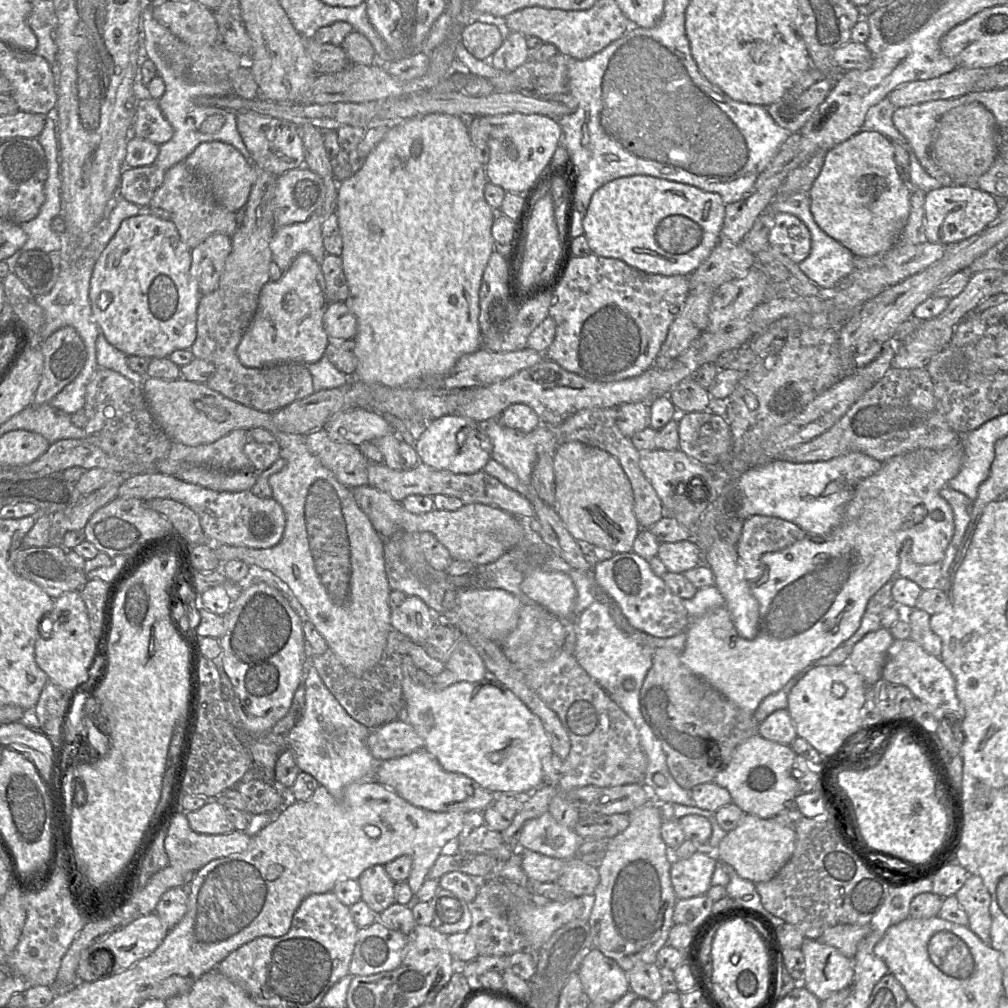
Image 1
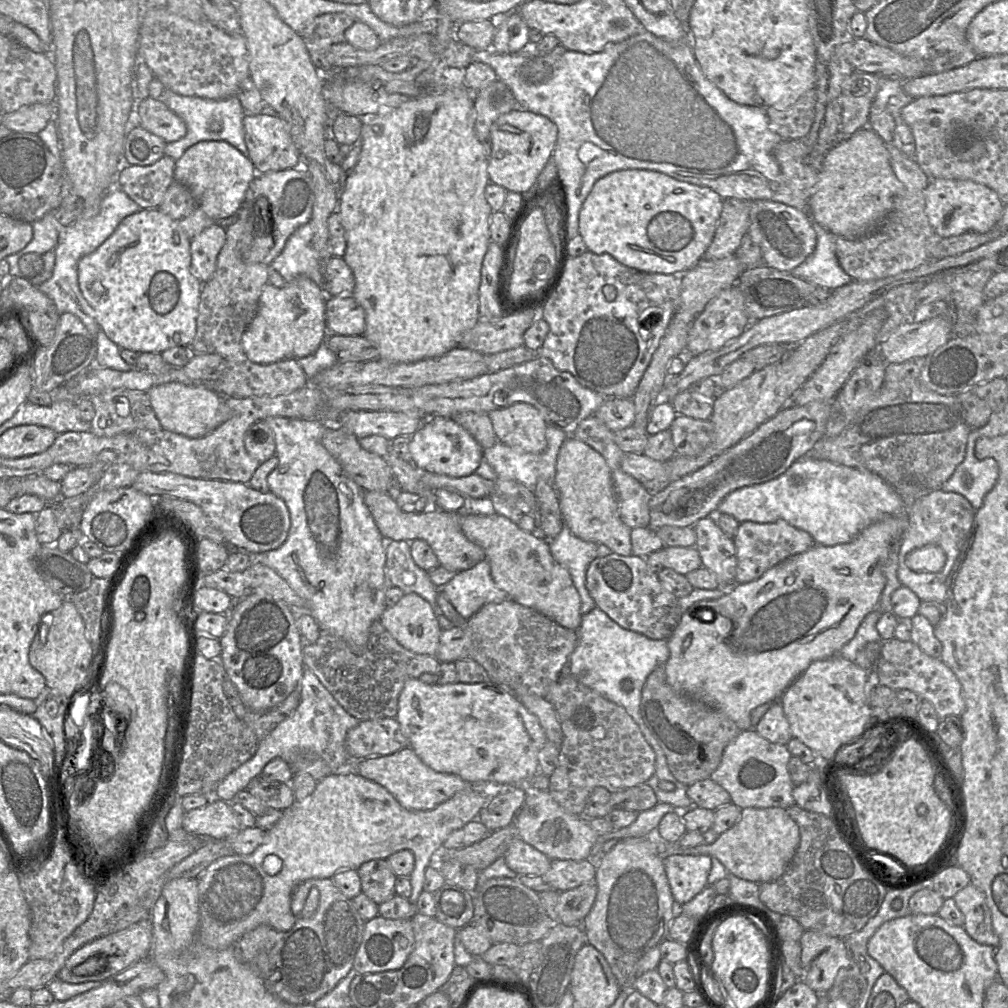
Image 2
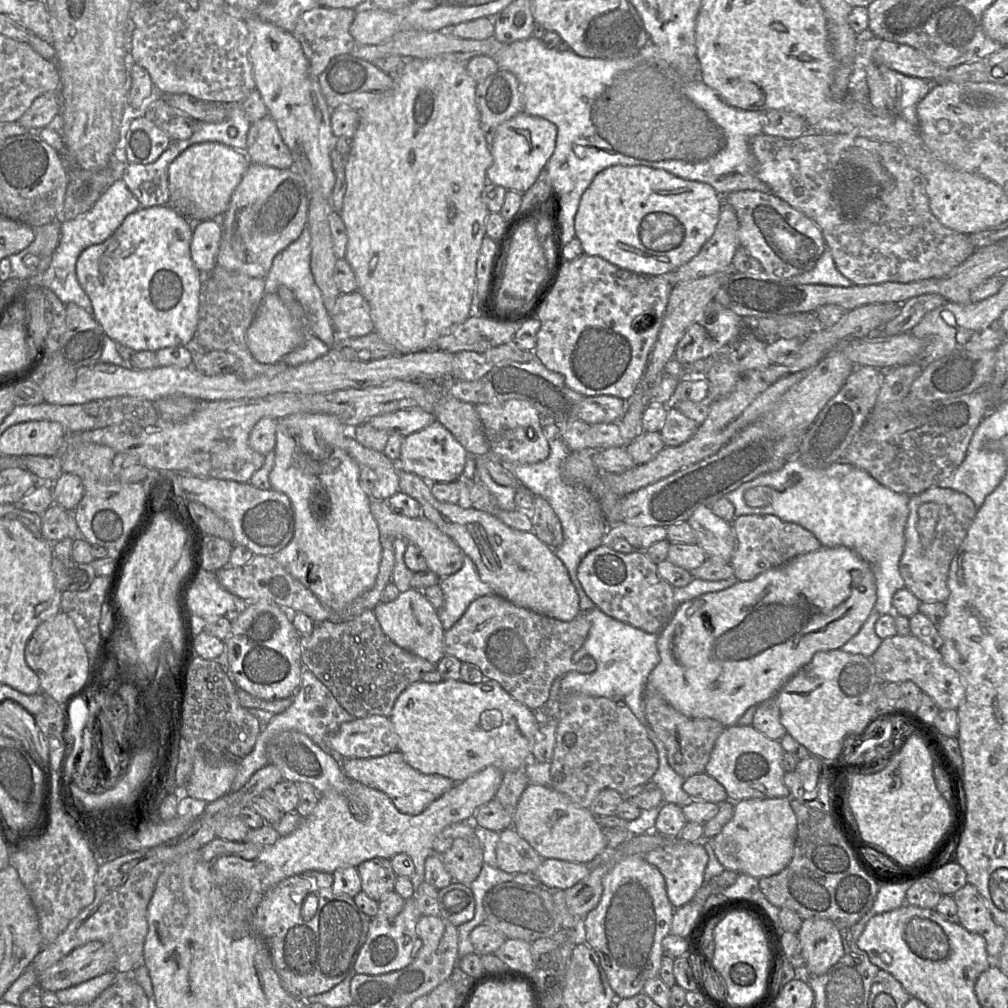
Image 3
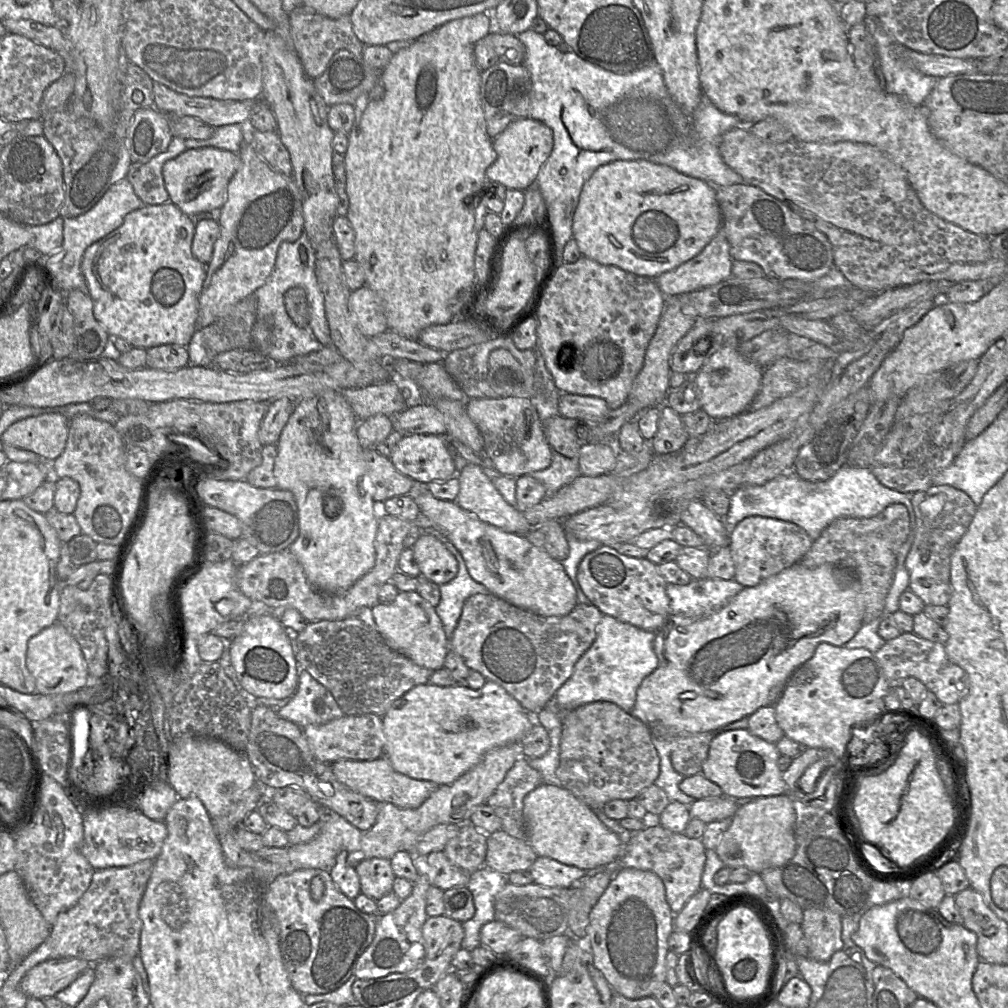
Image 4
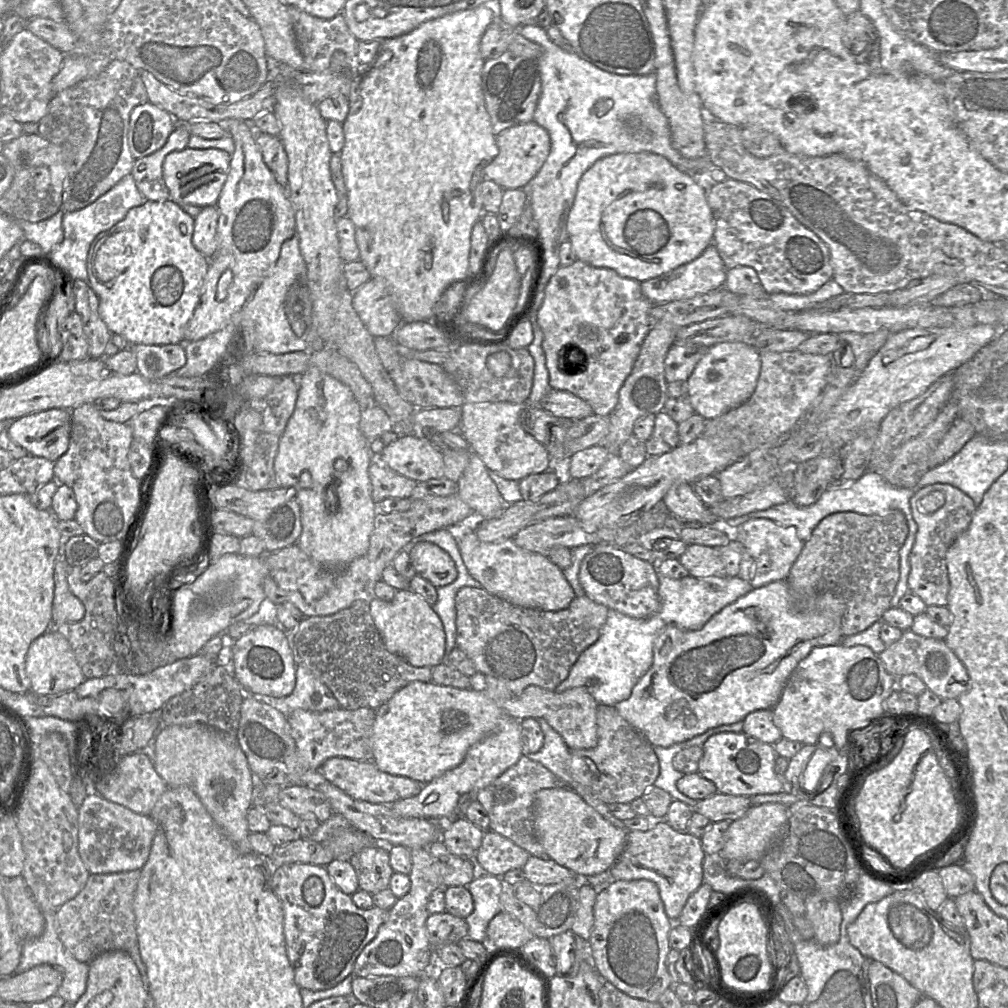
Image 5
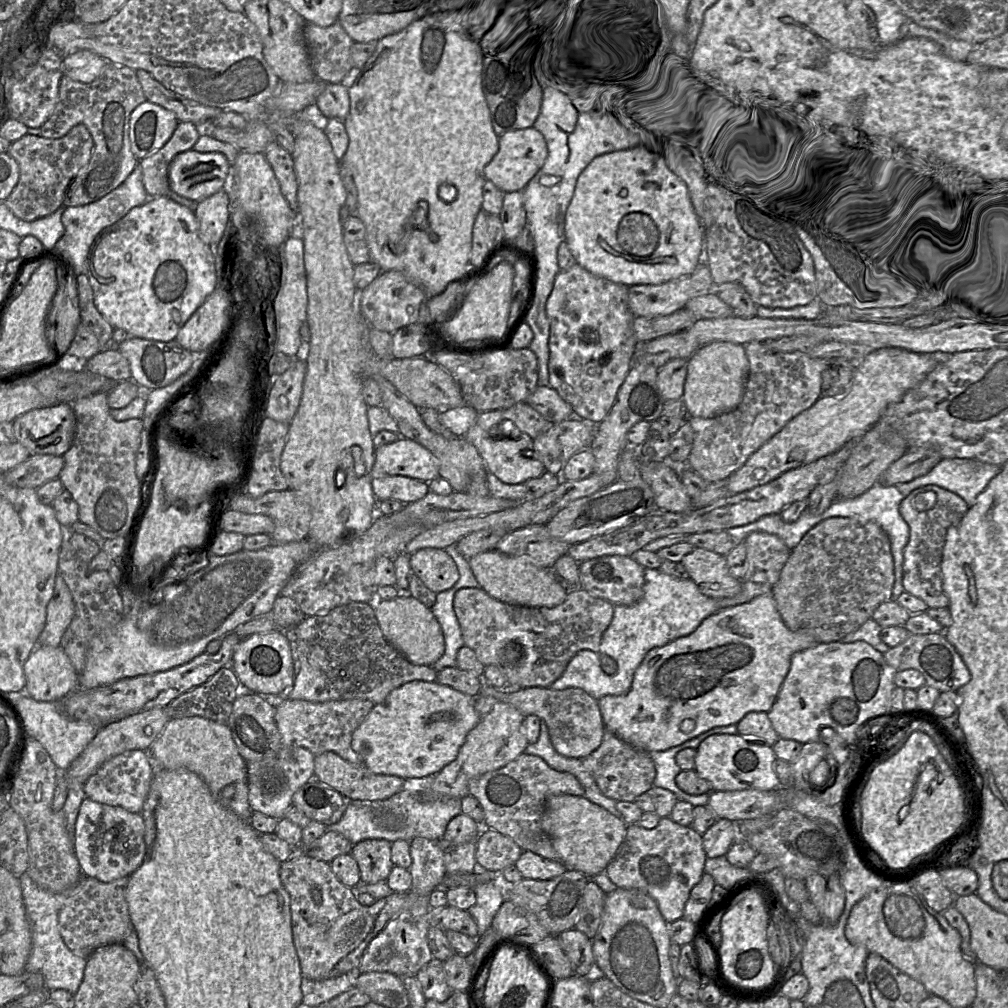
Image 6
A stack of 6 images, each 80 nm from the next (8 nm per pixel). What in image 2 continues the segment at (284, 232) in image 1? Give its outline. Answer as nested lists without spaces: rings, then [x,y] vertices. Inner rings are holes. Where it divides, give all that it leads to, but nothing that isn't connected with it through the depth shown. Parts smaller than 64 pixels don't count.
[[[310,221],[300,226],[287,240],[283,251],[271,263],[271,268],[276,270],[285,281],[291,282],[298,277],[307,277],[317,285],[324,288],[324,263],[321,263],[313,247],[313,229]]]

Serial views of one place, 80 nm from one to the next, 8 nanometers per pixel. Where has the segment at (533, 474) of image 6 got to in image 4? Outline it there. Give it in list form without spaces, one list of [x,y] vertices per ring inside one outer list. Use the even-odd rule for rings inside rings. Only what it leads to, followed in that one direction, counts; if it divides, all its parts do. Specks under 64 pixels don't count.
[[[527,398],[466,399],[466,411],[483,438],[483,454],[500,474],[518,478],[548,468],[551,447],[535,407]]]

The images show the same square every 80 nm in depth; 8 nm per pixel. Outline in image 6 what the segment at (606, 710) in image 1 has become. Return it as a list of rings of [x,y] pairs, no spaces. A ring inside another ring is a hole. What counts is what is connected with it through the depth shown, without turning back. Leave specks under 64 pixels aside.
[[[608,729],[598,749],[583,758],[582,764],[591,773],[603,795],[617,802],[634,802],[653,787],[656,777],[656,768],[649,753],[624,742]]]

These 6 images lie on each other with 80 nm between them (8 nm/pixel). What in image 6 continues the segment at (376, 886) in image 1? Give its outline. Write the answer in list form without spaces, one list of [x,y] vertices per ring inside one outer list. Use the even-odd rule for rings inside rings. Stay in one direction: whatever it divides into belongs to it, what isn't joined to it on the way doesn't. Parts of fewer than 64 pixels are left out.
[[[385,839],[360,841],[353,845],[350,855],[358,865],[361,882],[365,884],[386,881],[394,866],[391,842]]]

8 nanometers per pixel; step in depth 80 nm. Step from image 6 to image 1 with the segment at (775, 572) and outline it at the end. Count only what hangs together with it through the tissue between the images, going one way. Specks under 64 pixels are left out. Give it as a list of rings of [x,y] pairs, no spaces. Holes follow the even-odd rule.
[[[752,516],[743,521],[736,550],[747,582],[754,583],[762,576],[761,557],[765,553],[781,551],[806,536],[795,524],[780,519]]]

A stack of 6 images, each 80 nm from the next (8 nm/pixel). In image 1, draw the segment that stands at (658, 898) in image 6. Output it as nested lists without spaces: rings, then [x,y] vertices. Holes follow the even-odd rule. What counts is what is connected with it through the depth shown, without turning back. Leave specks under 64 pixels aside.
[[[697,851],[691,857],[674,860],[670,868],[672,887],[677,899],[689,899],[707,893],[717,859],[713,853]]]

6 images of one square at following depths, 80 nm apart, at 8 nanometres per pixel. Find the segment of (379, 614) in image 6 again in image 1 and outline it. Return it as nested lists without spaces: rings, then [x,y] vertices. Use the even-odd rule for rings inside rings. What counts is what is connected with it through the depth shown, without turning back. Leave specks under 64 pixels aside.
[[[407,596],[400,606],[391,611],[390,623],[392,629],[421,645],[435,625],[432,610],[416,596]]]

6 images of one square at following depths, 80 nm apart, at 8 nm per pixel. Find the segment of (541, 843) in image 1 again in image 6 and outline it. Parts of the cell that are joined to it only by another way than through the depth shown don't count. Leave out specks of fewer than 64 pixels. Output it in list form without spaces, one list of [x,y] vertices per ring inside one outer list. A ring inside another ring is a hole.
[[[551,796],[545,804],[541,821],[543,831],[550,837],[561,862],[568,870],[583,873],[592,878],[606,871],[608,864],[618,853],[626,834],[627,824],[603,807],[583,796]]]

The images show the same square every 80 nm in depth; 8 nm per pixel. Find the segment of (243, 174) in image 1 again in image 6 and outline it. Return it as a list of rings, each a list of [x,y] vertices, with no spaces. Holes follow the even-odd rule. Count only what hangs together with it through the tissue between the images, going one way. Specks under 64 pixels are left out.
[[[190,149],[178,153],[169,165],[170,190],[200,202],[223,188],[229,167],[226,157],[220,152]]]

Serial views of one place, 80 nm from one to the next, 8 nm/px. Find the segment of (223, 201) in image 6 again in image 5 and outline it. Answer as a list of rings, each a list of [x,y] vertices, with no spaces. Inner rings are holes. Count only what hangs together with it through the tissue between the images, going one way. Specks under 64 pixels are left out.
[[[216,204],[203,207],[195,218],[192,243],[206,258],[212,258],[216,250],[218,218]]]

